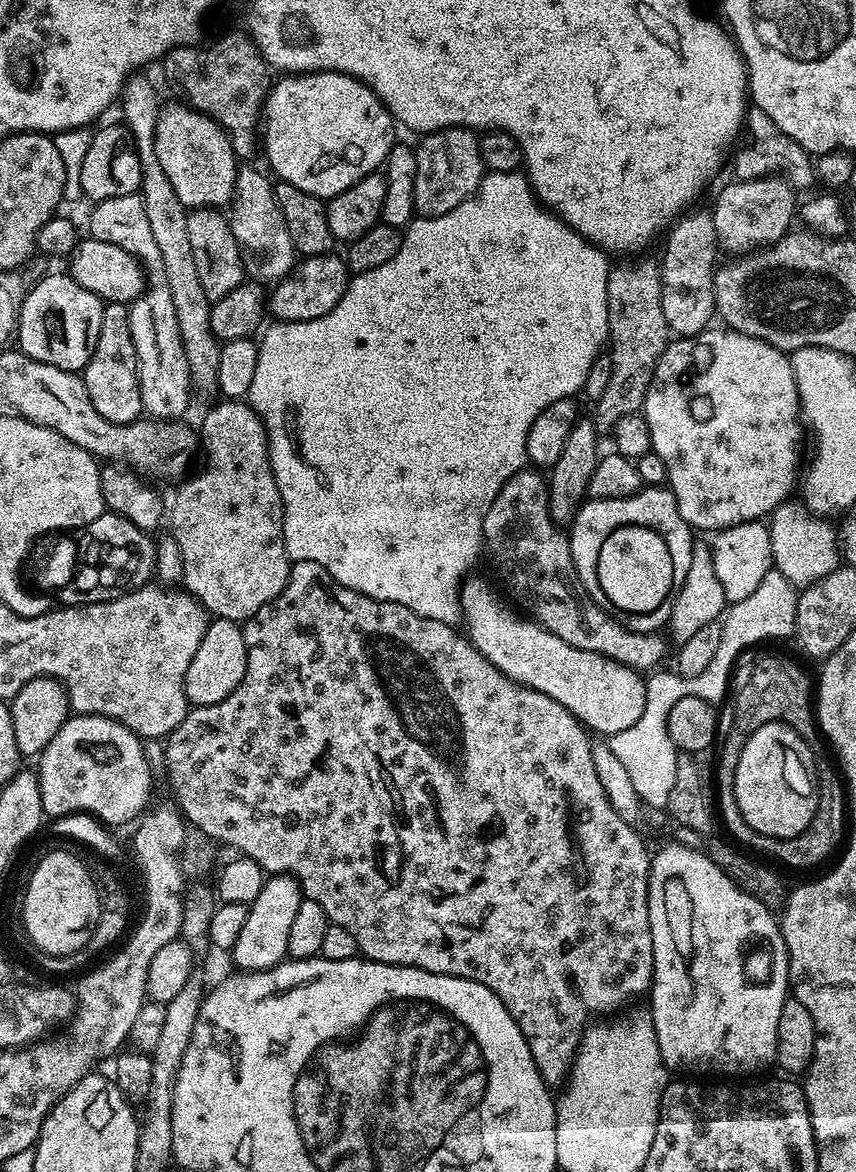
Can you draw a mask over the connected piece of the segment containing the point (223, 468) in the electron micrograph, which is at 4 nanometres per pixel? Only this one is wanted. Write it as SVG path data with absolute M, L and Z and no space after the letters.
M224 398L219 402L205 414L198 427L202 456L204 452L208 468L197 476L189 475L177 490L176 501L170 504L170 535L178 542L178 550L182 550L182 584L186 591L213 617L243 622L278 598L288 581L290 561L284 545L284 503L272 473L264 423L243 399Z

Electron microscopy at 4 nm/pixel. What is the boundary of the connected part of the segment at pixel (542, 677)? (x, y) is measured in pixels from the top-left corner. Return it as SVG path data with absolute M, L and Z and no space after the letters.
M476 574L469 575L460 586L460 611L463 623L468 623L468 639L498 671L505 672L517 684L525 684L528 688L554 698L554 702L566 706L566 710L570 710L585 729L593 733L604 732L605 737L610 737L618 730L626 730L638 722L642 706L646 706L646 690L645 677L635 668L627 668L625 664L614 662L597 652L578 650L531 619L516 620L515 614L498 597L492 596L491 586L486 581L479 580Z

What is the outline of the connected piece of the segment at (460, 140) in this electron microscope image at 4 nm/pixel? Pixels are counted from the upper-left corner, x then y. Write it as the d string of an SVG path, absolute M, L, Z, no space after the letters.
M439 128L437 132L429 132L423 137L424 140L416 148L416 161L418 170L414 178L414 202L416 212L420 216L441 216L454 206L458 206L476 191L480 179L486 175L486 169L480 157L480 141L477 133L470 128Z

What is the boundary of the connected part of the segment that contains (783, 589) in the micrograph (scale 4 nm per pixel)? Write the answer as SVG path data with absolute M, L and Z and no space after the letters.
M769 570L762 578L762 582L758 582L750 598L742 598L742 602L731 605L723 613L720 624L722 638L718 642L714 660L710 662L710 666L706 666L706 670L702 670L702 674L698 674L698 678L685 680L683 691L702 698L714 706L719 705L719 700L729 695L730 677L734 665L741 659L742 654L749 651L747 648L751 644L760 644L763 640L780 640L783 636L791 637L795 633L798 614L797 595L798 588L795 585L777 570Z

